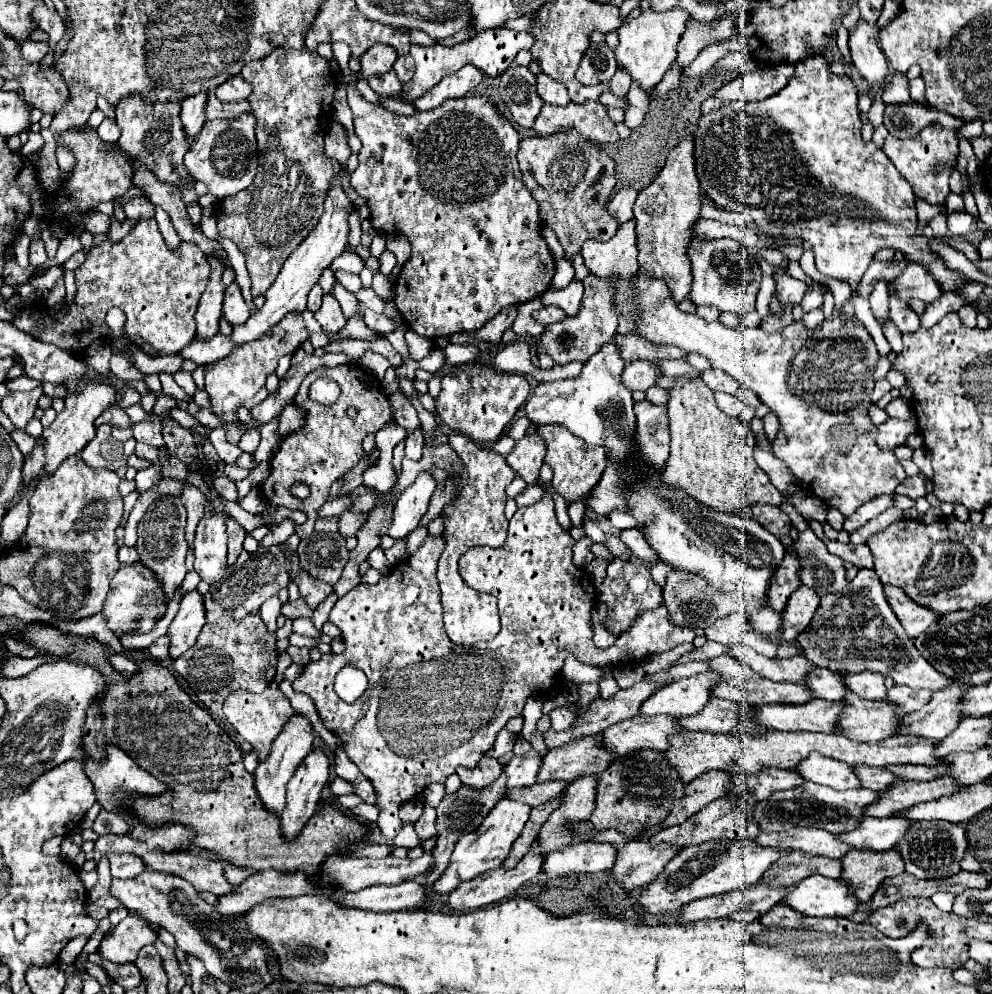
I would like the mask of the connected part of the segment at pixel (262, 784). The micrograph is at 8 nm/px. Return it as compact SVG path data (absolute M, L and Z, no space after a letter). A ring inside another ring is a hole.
M296 712L288 724L284 724L284 730L278 734L278 738L272 742L272 750L268 754L268 758L264 762L258 764L254 776L256 776L256 790L258 790L258 796L262 800L262 804L268 808L268 810L274 810L274 812L282 812L284 808L284 800L286 800L286 782L292 778L296 766L302 762L304 756L308 756L308 752L312 750L312 744L314 744L314 728L312 728L312 722Z

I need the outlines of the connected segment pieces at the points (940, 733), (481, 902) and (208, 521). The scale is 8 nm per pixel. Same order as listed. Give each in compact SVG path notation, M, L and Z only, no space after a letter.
M954 680L956 686L948 686L948 690L938 690L932 694L930 702L912 714L908 714L902 722L900 734L924 736L932 740L944 740L956 726L960 724L960 694L968 690L970 684Z
M530 846L528 854L512 870L504 870L504 866L498 866L488 874L480 874L480 878L460 882L460 886L452 892L450 906L458 912L472 912L482 906L500 902L502 898L510 896L518 886L540 874L542 866L544 858L540 858L540 854L532 854Z
M224 512L204 514L194 536L194 570L208 584L218 582L226 574L226 520Z

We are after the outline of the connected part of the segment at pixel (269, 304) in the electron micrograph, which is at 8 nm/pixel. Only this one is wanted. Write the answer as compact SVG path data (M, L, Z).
M342 168L334 180L332 186L328 188L328 194L324 198L324 214L320 218L320 222L312 228L312 232L304 238L304 242L286 258L276 282L266 290L266 304L256 310L248 322L234 326L232 330L232 340L236 342L236 346L252 342L262 338L262 334L266 334L274 324L278 324L288 312L302 312L306 310L306 296L310 292L310 288L318 282L322 270L326 266L332 264L332 260L336 256L340 256L344 252L344 248L348 246L348 216L352 210L356 210L356 204L352 198L348 198L346 190L342 188L342 178L348 176L348 172Z

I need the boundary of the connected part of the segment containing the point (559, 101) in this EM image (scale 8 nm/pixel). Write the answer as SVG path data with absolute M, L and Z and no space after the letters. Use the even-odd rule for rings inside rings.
M538 74L536 80L538 80L538 94L546 104L566 106L570 102L564 84L556 82L554 78L548 78L548 74Z

